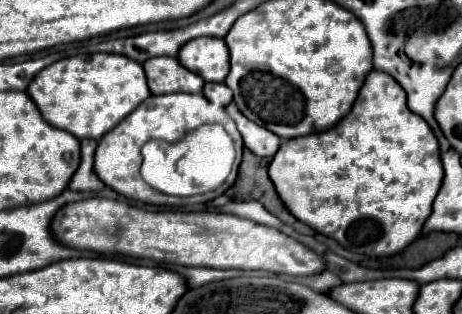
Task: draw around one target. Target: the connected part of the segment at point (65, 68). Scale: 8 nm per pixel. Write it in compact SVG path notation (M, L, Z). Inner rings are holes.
M115 53L75 55L45 67L29 85L27 93L39 107L49 125L73 133L77 139L99 139L125 119L145 97L149 97L147 77L143 67Z

